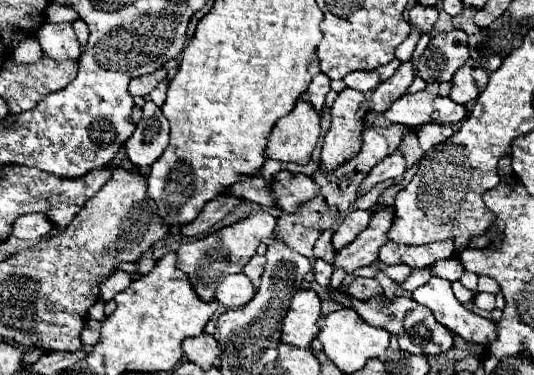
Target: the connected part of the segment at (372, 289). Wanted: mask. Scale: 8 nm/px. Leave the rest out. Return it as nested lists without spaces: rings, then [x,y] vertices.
[[[357,277],[357,279],[349,285],[347,293],[349,293],[349,295],[353,295],[355,299],[365,301],[365,299],[371,299],[373,295],[381,295],[381,293],[383,293],[383,289],[381,289],[381,285],[379,285],[375,279]]]

